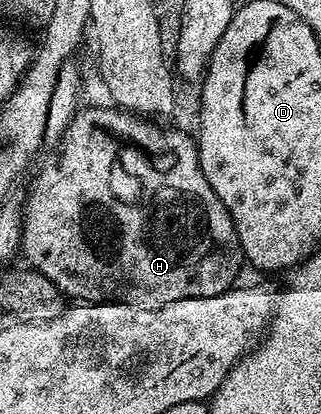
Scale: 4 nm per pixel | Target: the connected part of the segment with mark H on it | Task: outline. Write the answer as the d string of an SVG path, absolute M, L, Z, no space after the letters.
M110 106L111 108L87 108L75 113L73 122L65 130L65 134L58 141L59 153L56 156L51 156L39 168L39 173L35 176L35 181L31 184L31 193L27 196L27 204L22 205L23 209L23 238L21 241L22 255L27 255L26 263L35 271L45 274L45 278L49 278L49 282L53 282L59 287L59 291L64 297L70 298L75 302L110 302L113 304L128 304L129 306L137 306L141 310L157 310L161 306L169 306L169 302L181 302L187 298L213 298L217 294L227 291L236 283L235 280L239 276L239 267L244 267L243 251L239 245L237 238L237 230L233 226L233 218L229 214L229 210L225 210L225 206L221 202L221 198L217 198L217 194L213 190L213 186L209 186L209 182L205 178L205 174L201 170L201 162L199 161L199 149L196 141L191 140L179 128L162 128L162 123L156 122L151 118L136 116L133 112L125 112L118 106Z

